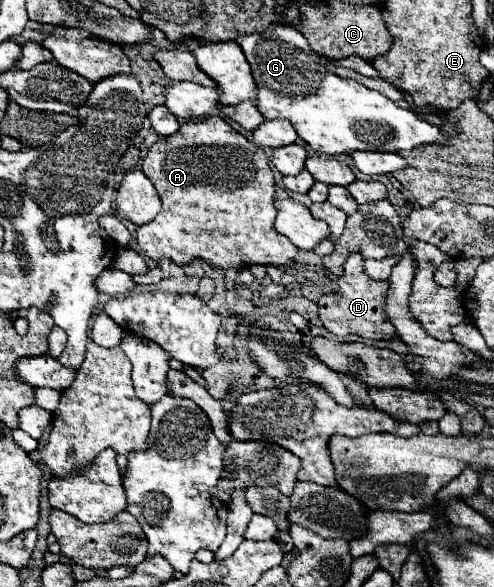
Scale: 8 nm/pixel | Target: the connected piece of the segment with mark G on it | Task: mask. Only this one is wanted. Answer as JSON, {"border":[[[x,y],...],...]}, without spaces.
{"border":[[[273,26],[265,34],[241,36],[237,44],[243,48],[259,88],[259,112],[267,120],[289,120],[299,138],[321,154],[337,156],[355,150],[397,152],[451,140],[451,134],[445,134],[441,126],[433,126],[413,110],[397,106],[385,94],[317,66],[307,40],[293,28]]]}

